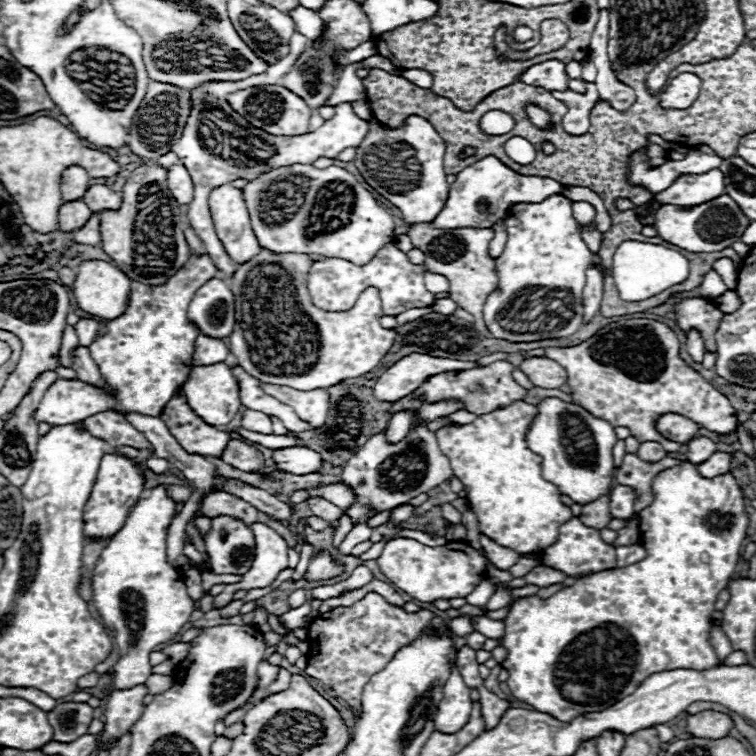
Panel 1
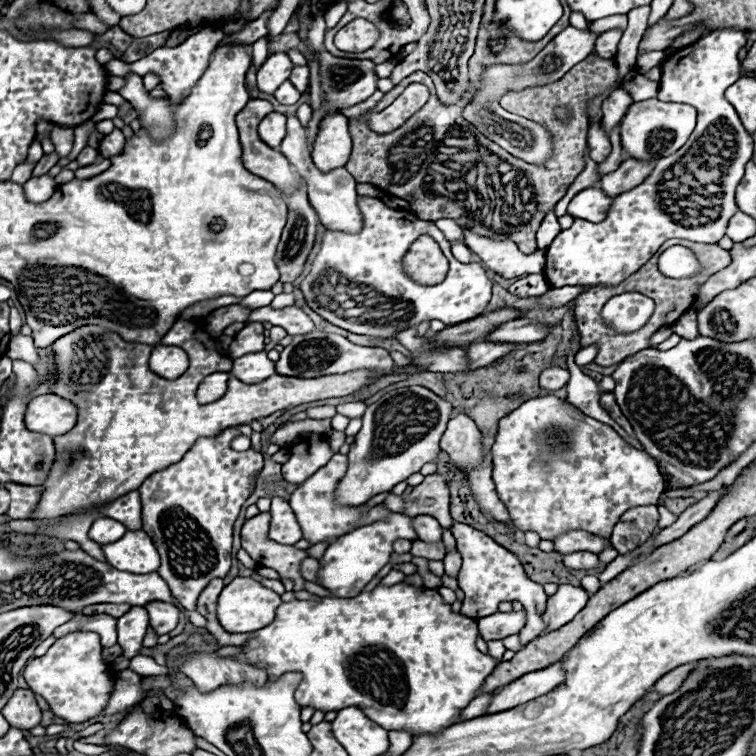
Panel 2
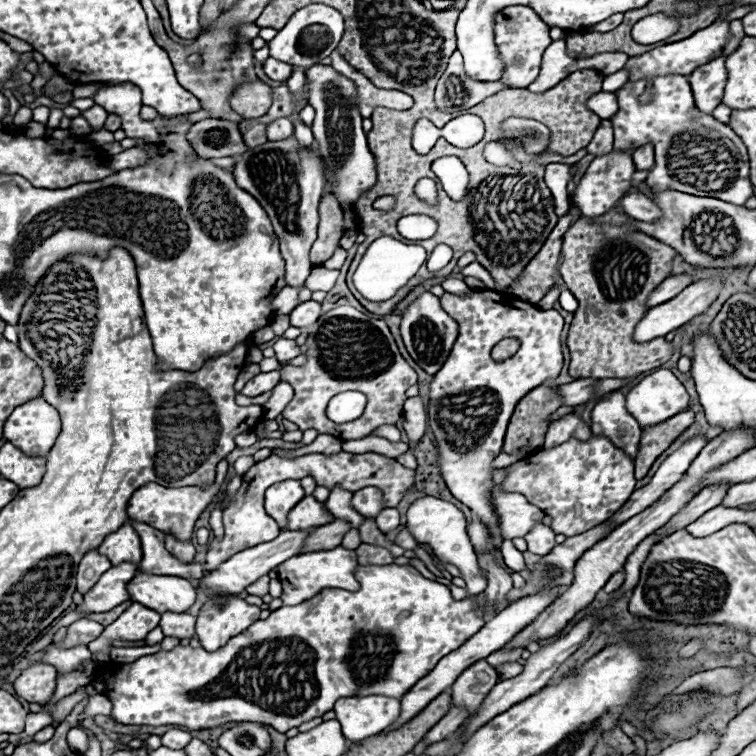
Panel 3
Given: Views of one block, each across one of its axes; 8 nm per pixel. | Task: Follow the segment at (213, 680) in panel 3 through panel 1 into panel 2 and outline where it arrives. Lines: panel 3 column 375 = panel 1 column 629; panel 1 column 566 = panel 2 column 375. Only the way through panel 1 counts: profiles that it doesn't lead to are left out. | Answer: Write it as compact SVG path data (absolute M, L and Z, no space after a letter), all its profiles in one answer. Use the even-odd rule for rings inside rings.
M394 584L376 586L356 598L282 602L276 610L274 622L252 632L250 640L240 646L242 652L228 658L264 668L270 682L278 680L282 674L300 672L302 680L296 686L294 696L302 708L338 712L348 706L358 706L382 728L404 728L416 736L422 732L436 734L446 726L456 724L458 712L468 706L476 696L478 686L482 686L484 678L498 664L498 660L476 648L476 636L476 620L466 618L460 612L452 612L450 604L442 600L438 590Z

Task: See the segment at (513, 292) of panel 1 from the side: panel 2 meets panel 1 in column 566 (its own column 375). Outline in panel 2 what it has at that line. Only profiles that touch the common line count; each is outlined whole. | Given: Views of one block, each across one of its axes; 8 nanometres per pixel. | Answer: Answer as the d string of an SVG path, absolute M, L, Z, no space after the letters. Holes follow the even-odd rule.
M358 196L358 206L364 214L362 232L342 234L326 230L320 252L312 262L312 270L300 284L300 290L314 312L354 334L382 338L392 338L398 330L404 330L406 326L418 326L424 320L442 320L446 326L454 326L486 312L492 280L486 276L484 268L478 262L458 262L450 252L450 244L434 226L434 222L418 220L406 210L390 210L378 198ZM422 234L430 234L440 244L444 256L450 260L448 278L430 288L412 282L400 268L400 258L406 254L408 246ZM340 294L348 294L356 302L356 308L340 308L342 304L336 306L334 298L338 298ZM352 316L356 320L362 320L356 324L348 324L348 318Z

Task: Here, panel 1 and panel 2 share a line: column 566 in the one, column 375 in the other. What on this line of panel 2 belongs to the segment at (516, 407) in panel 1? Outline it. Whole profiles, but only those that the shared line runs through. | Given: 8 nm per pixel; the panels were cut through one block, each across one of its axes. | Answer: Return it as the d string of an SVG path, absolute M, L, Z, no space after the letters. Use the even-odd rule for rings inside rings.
M334 454L330 458L330 462L326 466L322 466L316 474L312 474L312 478L308 478L302 486L296 488L296 492L290 496L290 506L298 518L298 524L302 528L302 534L306 540L310 540L312 544L318 544L318 542L334 542L338 536L342 536L352 524L358 524L358 526L364 526L364 524L370 524L370 522L376 522L378 518L386 518L386 514L390 514L382 504L370 508L364 516L360 516L360 510L362 506L358 508L342 508L334 502L334 490L340 482L340 478L344 476L346 472L346 466L348 466L348 456L344 454Z

